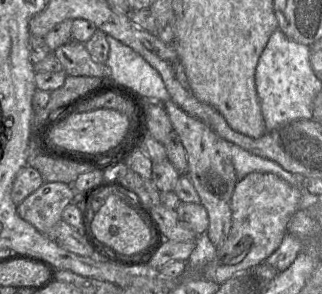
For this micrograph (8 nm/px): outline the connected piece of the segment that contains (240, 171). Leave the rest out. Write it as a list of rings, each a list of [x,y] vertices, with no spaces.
[[[228,142],[228,146],[237,181],[252,172],[272,173],[289,184],[302,189],[304,177],[288,172],[276,162],[254,155],[238,145]]]

